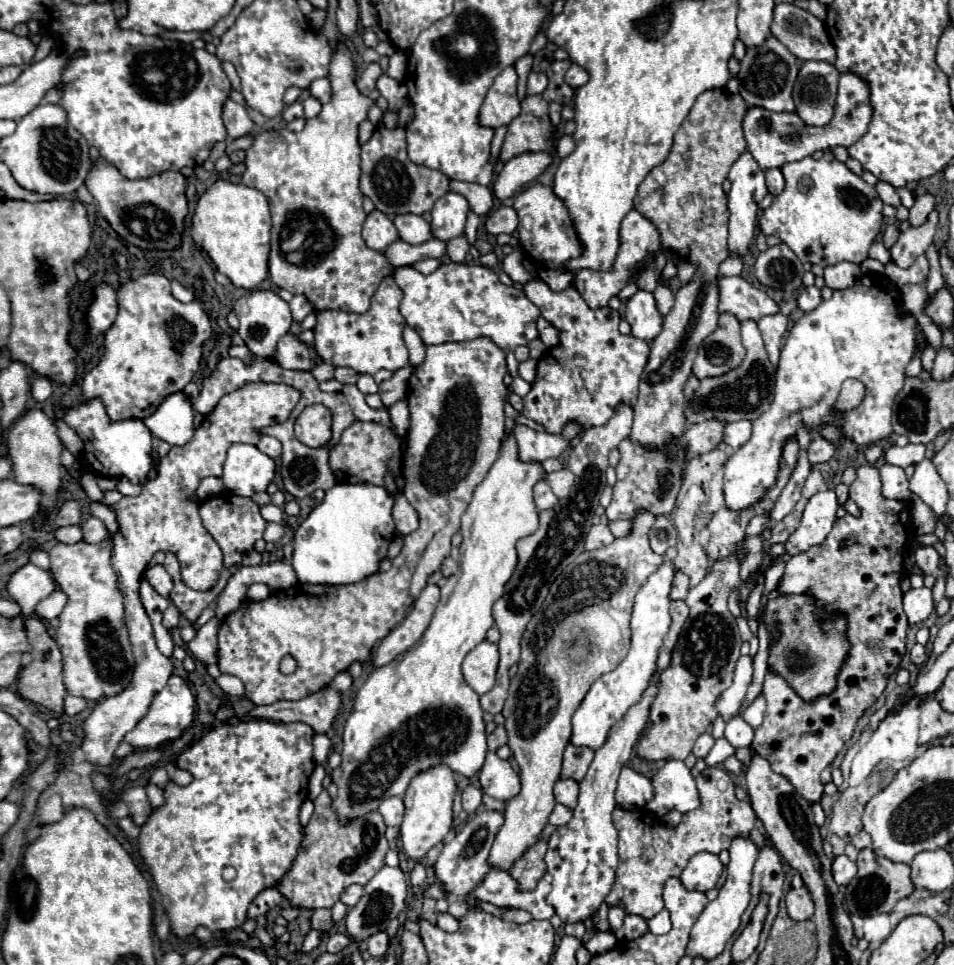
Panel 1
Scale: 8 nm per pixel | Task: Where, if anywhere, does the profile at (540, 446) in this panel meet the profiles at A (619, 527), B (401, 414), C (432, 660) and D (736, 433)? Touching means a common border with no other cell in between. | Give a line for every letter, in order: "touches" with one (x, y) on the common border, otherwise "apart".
A: apart
B: apart
C: touches (517, 452)
D: apart

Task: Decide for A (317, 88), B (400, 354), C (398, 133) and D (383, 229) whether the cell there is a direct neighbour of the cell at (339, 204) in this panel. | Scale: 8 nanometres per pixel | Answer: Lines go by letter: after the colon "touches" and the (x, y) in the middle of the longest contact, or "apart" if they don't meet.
A: touches (331, 89)
B: touches (364, 311)
C: touches (360, 172)
D: touches (365, 242)

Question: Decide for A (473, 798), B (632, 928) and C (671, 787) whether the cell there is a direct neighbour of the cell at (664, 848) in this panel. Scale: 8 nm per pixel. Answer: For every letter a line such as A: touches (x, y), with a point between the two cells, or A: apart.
A: apart
B: touches (637, 915)
C: touches (699, 797)

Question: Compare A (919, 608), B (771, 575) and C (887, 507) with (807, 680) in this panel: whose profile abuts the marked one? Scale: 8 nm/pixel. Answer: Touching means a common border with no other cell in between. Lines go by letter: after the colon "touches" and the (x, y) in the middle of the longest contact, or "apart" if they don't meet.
A: apart
B: touches (767, 599)
C: touches (843, 662)

